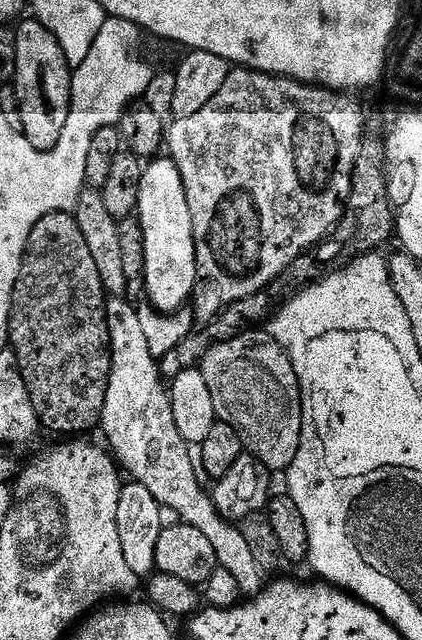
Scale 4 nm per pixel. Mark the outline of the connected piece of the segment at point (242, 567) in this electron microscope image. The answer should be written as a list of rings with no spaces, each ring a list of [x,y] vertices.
[[[113,298],[105,306],[111,346],[111,374],[99,425],[100,431],[105,431],[104,443],[118,465],[126,473],[129,471],[136,483],[147,486],[162,508],[175,510],[180,523],[195,526],[195,530],[200,530],[207,537],[207,542],[211,542],[215,550],[219,567],[235,578],[241,593],[252,598],[263,587],[257,556],[248,538],[237,529],[240,527],[221,517],[213,504],[212,495],[201,485],[202,477],[194,453],[193,456],[189,453],[192,452],[190,445],[185,443],[175,426],[175,414],[171,414],[169,390],[162,377],[158,357],[153,356],[147,346],[137,308],[128,302],[125,298]]]

